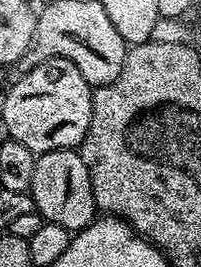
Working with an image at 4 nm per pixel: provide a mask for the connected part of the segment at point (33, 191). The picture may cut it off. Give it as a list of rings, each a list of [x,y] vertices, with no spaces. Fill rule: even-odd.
[[[71,148],[42,152],[37,156],[35,175],[31,177],[28,193],[42,221],[63,226],[63,230],[71,234],[81,232],[92,224],[99,212],[87,162],[83,162],[80,151]]]

